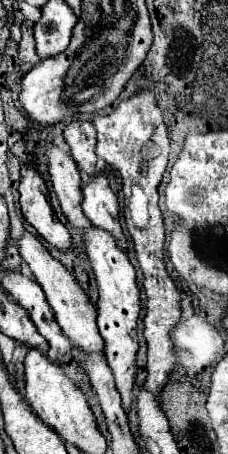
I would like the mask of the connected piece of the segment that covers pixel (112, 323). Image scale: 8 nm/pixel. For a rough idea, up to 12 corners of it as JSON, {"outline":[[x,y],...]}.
{"outline":[[97,226],[81,230],[99,286],[97,326],[131,406],[139,288],[127,254]]}

